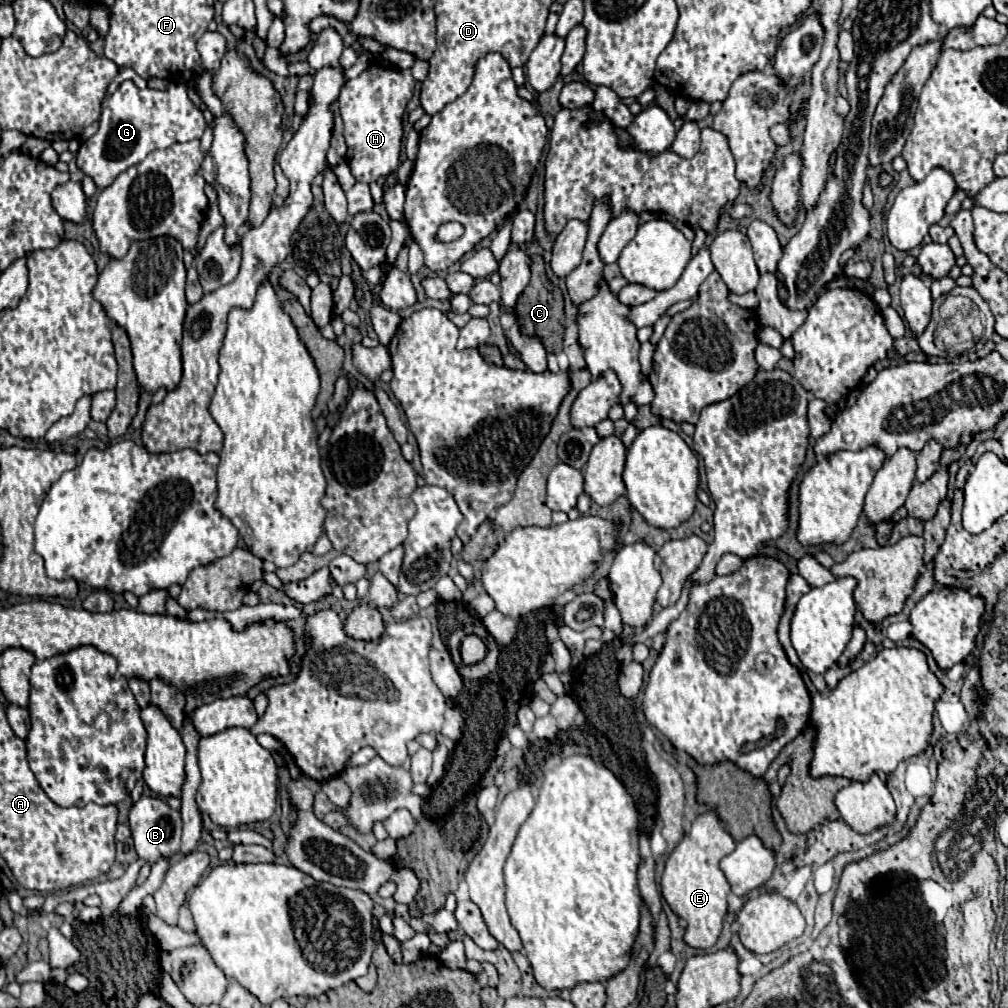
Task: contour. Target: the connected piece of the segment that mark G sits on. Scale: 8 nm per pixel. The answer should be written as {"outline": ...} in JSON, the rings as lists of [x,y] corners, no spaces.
{"outline":[[[123,82],[115,94],[105,98],[99,122],[99,130],[83,142],[77,152],[77,166],[83,174],[89,174],[99,188],[109,186],[119,172],[139,164],[157,148],[169,148],[175,142],[201,138],[207,126],[201,110],[189,100],[185,86],[175,82],[165,90],[141,90],[133,82]]]}

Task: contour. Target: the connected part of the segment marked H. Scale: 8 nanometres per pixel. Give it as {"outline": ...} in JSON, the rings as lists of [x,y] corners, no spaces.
{"outline":[[[371,62],[365,72],[361,72],[353,80],[347,80],[347,84],[343,86],[339,94],[339,108],[341,108],[341,118],[345,124],[345,130],[343,130],[345,144],[347,144],[345,160],[357,182],[371,184],[371,182],[377,182],[379,178],[389,178],[397,170],[401,144],[403,144],[403,114],[405,114],[407,102],[413,96],[413,90],[415,90],[415,78],[411,76],[411,70],[383,66],[381,62]]]}

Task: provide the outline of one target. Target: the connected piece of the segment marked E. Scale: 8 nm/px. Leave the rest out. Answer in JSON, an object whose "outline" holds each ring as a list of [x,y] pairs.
{"outline":[[[705,812],[695,818],[691,832],[683,836],[683,840],[667,858],[661,878],[661,892],[671,910],[687,922],[683,940],[691,948],[707,950],[719,938],[721,924],[727,914],[727,896],[731,894],[731,886],[719,870],[719,860],[731,854],[733,848],[735,842],[723,830],[723,824],[715,816],[715,812]]]}

